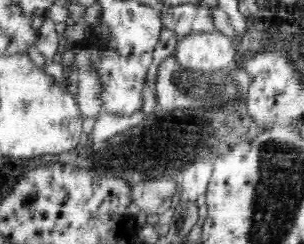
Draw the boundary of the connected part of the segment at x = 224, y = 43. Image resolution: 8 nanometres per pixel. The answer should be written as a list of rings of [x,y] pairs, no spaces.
[[[218,30],[204,33],[193,33],[176,46],[174,51],[181,67],[210,76],[223,72],[235,60],[237,46],[231,37]]]

